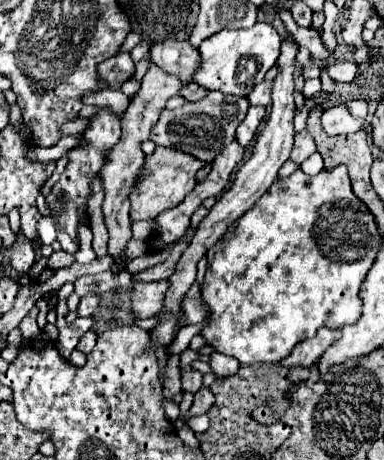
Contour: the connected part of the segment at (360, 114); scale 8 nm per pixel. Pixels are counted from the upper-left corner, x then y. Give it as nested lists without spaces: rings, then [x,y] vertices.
[[[351,100],[346,102],[346,106],[355,118],[365,118],[368,111],[368,103],[364,100]]]

